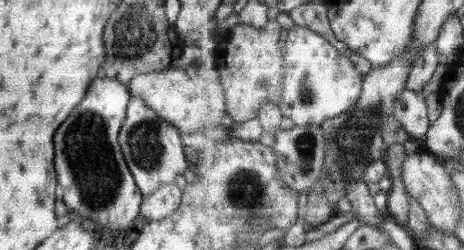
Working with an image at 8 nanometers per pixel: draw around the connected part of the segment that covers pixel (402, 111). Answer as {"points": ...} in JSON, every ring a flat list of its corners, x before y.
{"points":[[407,89,400,96,395,117,403,122,407,131,415,138,421,141,427,139,432,126,429,122,429,104,427,104,425,92]]}

